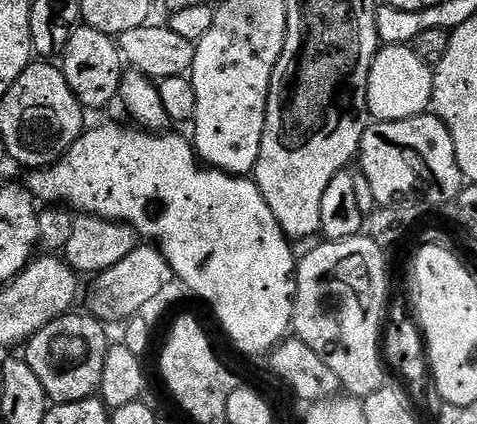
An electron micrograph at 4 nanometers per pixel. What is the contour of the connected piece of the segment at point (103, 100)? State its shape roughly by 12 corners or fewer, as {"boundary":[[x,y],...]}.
{"boundary":[[75,27],[59,56],[80,106],[117,102],[117,40]]}

